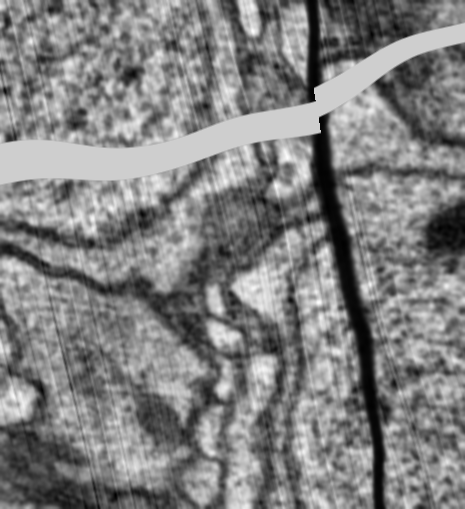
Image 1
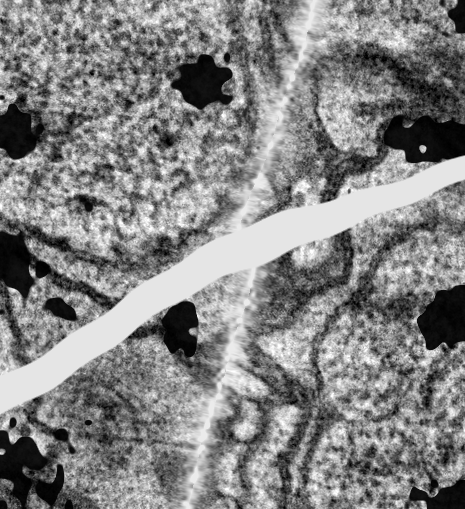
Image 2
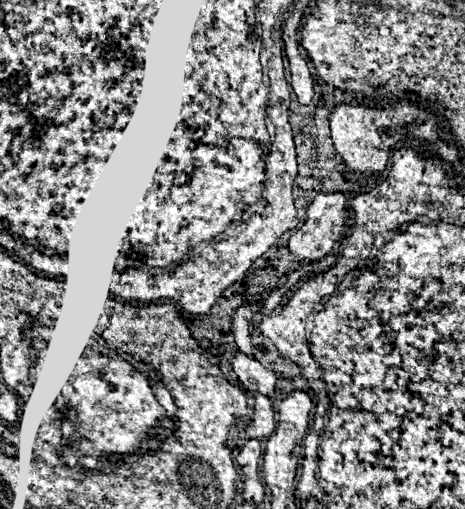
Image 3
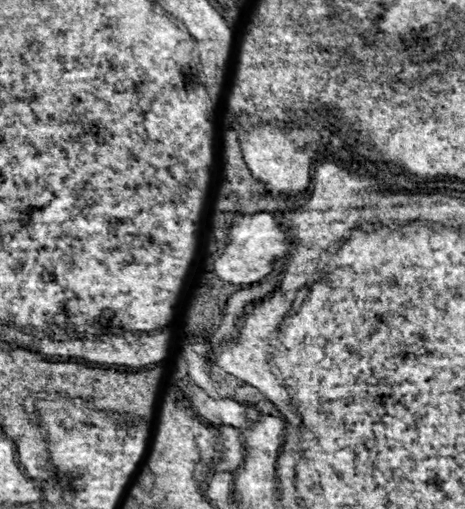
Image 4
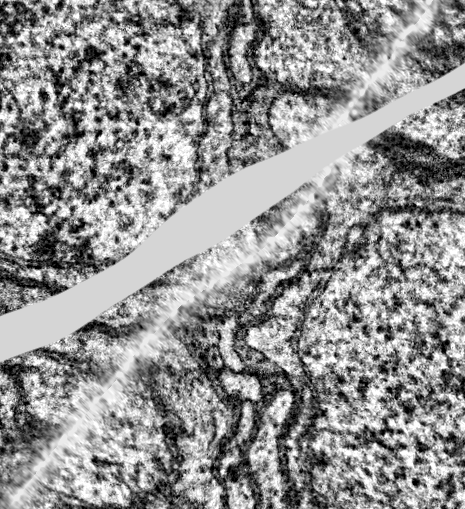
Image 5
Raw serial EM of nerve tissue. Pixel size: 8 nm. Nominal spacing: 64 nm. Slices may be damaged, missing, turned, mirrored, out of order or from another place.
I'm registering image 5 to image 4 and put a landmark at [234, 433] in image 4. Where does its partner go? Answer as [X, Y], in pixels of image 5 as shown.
[246, 406]

